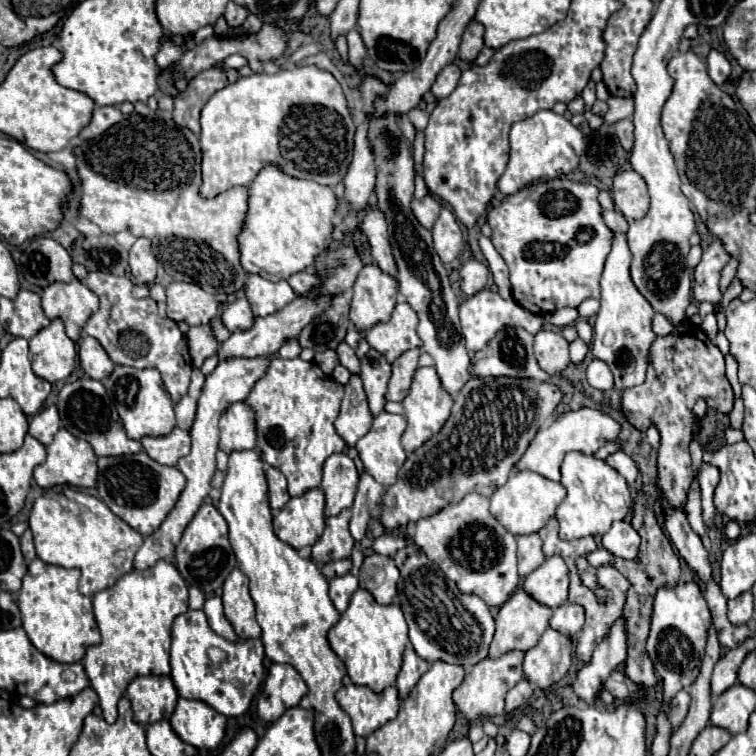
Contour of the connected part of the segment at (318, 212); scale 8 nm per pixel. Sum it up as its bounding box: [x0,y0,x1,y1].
[238,165,338,279]

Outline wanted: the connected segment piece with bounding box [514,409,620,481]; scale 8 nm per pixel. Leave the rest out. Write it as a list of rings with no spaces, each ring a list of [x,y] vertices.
[[[580,409],[580,411],[564,413],[552,425],[548,425],[536,433],[536,437],[530,441],[530,445],[524,451],[524,455],[520,457],[520,461],[514,465],[514,471],[528,469],[550,481],[560,481],[560,463],[564,461],[566,453],[580,451],[584,455],[594,455],[604,443],[614,441],[618,437],[618,433],[620,433],[620,425],[602,411]]]

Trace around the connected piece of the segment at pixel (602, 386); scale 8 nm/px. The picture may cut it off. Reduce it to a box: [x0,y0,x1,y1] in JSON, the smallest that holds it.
[586,359,614,391]

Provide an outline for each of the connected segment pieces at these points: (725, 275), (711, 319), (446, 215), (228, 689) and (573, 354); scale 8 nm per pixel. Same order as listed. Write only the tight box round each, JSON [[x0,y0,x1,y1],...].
[[720,257,738,291],[701,314,718,340],[432,207,462,263],[170,611,264,717],[570,339,588,365]]

